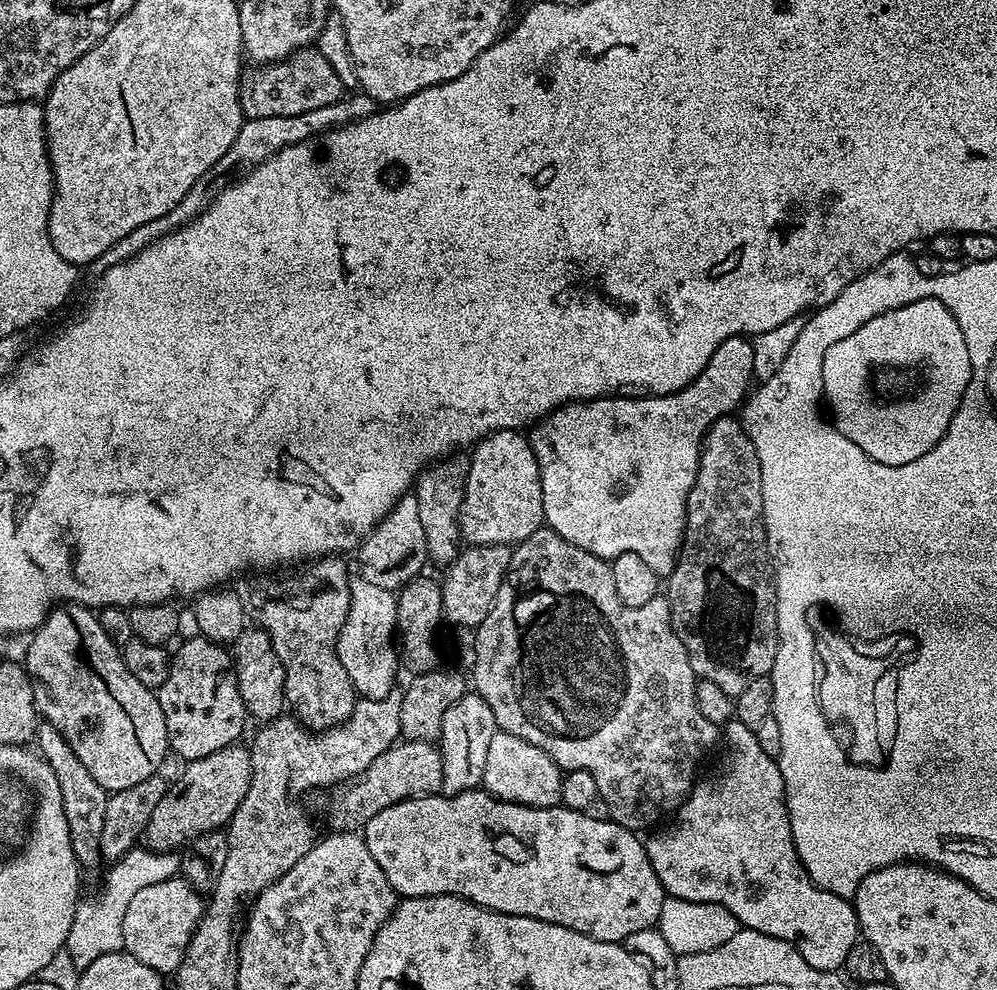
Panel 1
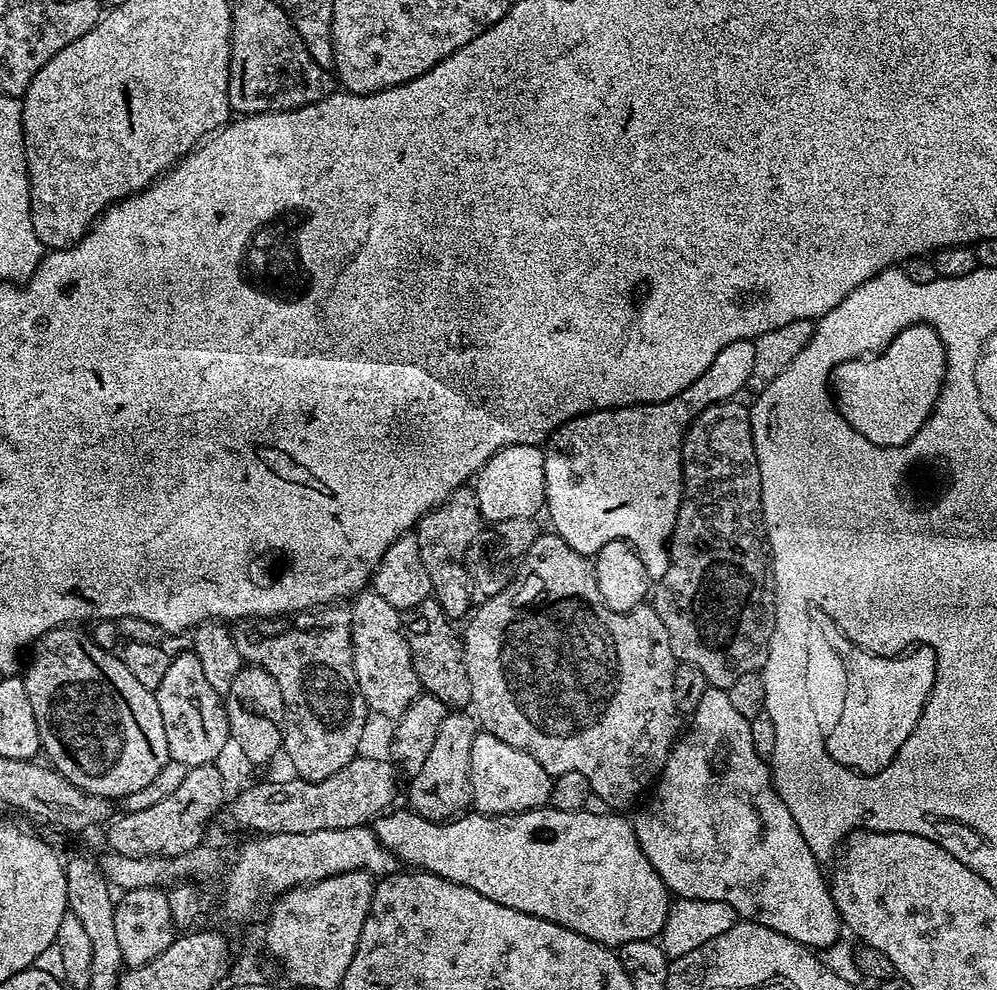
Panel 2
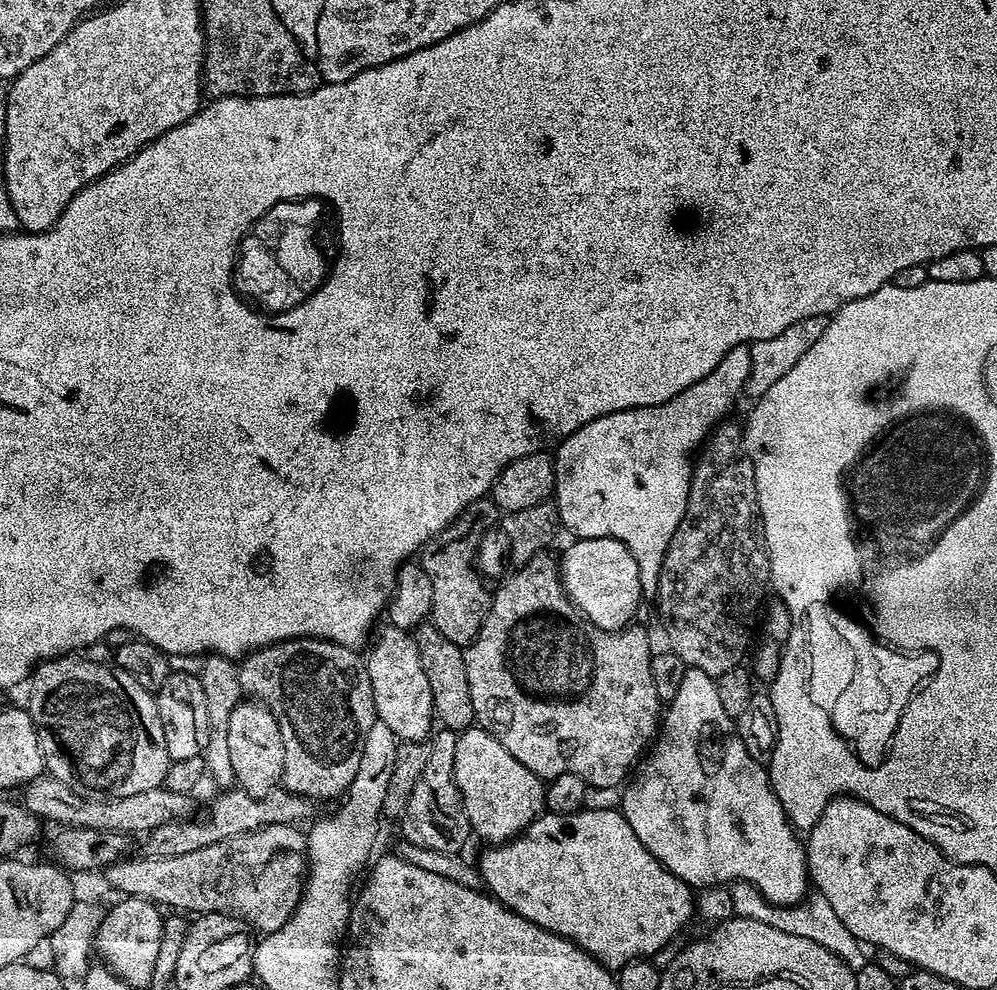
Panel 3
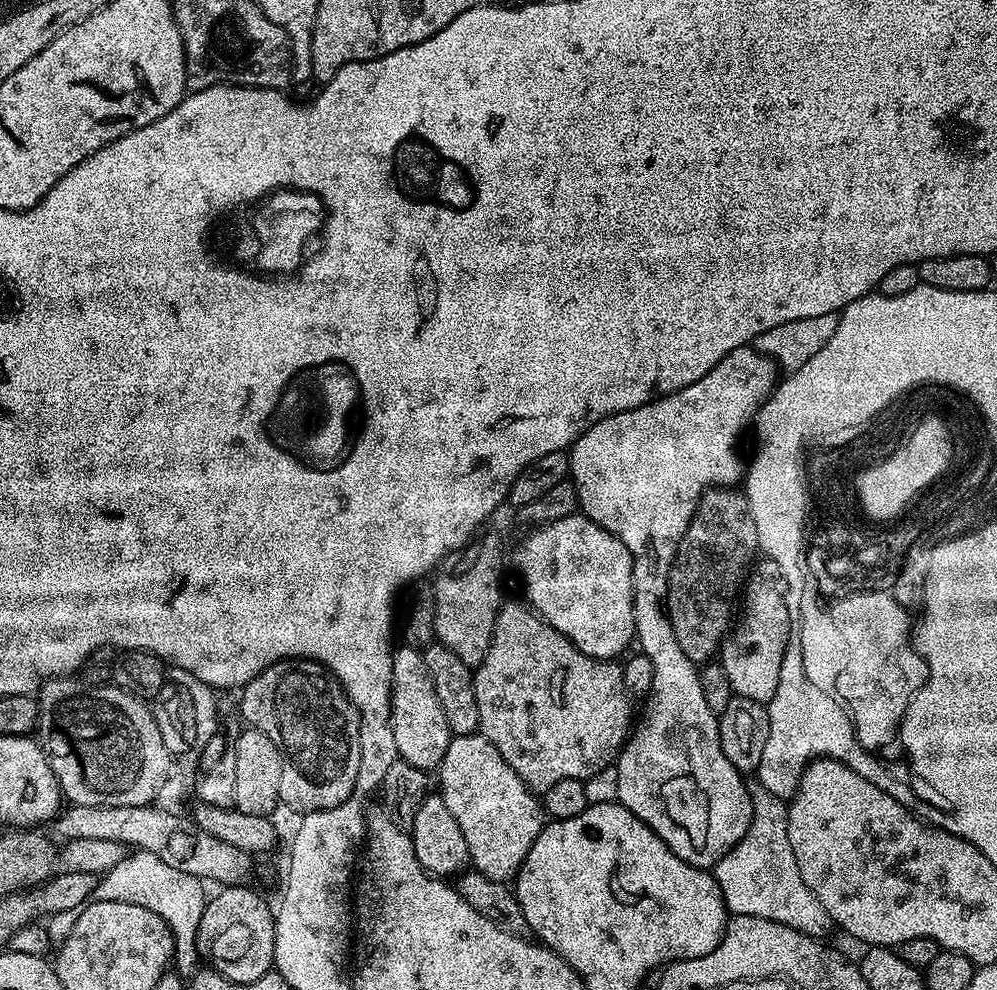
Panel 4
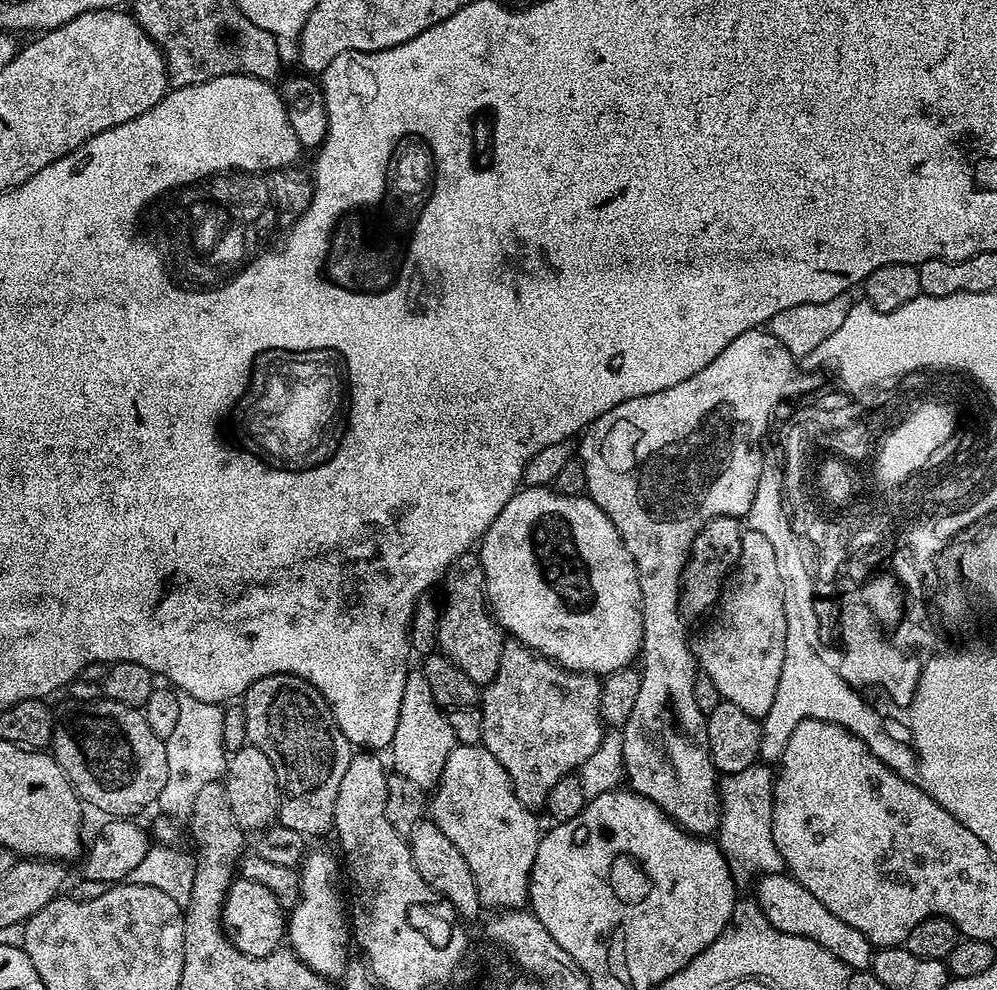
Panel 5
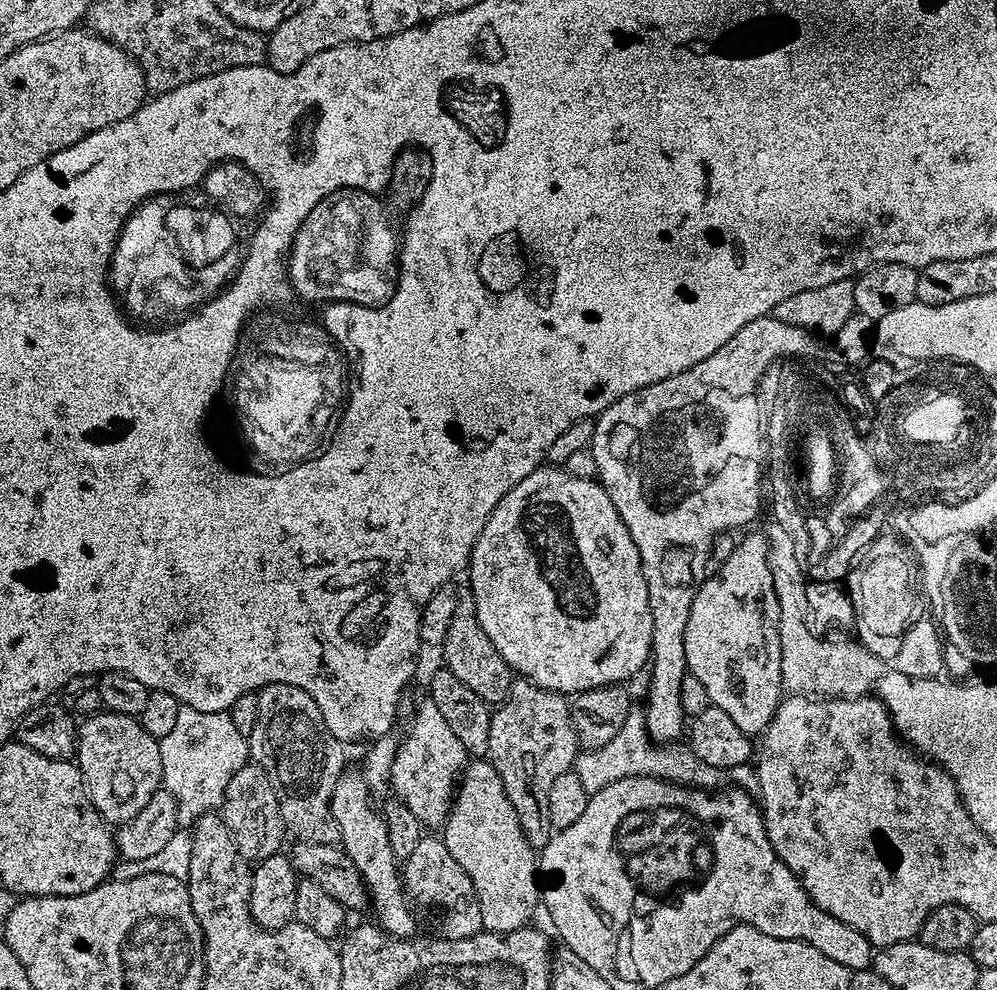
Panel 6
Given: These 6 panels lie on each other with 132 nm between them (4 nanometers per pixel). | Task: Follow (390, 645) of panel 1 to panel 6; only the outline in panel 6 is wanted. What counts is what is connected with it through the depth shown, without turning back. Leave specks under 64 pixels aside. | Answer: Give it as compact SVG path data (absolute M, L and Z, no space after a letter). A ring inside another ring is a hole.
M427 698L416 708L412 716L412 725L408 728L404 740L399 741L394 766L392 767L392 778L390 788L393 788L395 799L401 800L403 804L414 813L421 825L436 830L443 825L452 810L452 802L458 787L458 781L463 773L466 763L466 753L462 742L458 742L457 736L451 732L446 718L438 706Z

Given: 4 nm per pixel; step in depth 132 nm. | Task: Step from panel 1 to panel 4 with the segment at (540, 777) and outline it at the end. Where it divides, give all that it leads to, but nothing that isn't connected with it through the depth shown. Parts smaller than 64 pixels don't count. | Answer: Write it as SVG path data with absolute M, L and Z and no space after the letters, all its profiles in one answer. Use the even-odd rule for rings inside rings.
M482 734L452 736L438 769L438 794L454 814L466 838L471 867L499 884L515 881L530 846L544 829L546 813L541 801L510 770L498 750Z

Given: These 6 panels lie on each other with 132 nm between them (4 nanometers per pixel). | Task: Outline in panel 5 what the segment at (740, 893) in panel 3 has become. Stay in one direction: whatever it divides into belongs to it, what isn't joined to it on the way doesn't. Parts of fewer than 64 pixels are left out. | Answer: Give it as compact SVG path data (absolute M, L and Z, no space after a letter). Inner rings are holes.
M757 762L744 770L725 773L719 779L721 816L718 829L720 850L732 868L733 879L743 884L762 875L775 875L784 868L784 859L774 843L774 774L769 765Z

